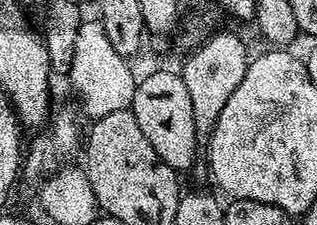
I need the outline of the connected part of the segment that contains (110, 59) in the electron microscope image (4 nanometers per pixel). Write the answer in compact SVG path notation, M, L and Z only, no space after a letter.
M98 19L82 20L77 30L73 61L67 76L79 95L84 111L90 120L104 118L110 112L130 108L133 91L137 84L137 75L129 67L130 62L117 54L106 39L103 22Z

